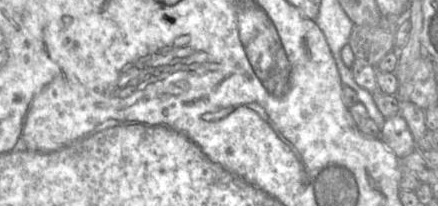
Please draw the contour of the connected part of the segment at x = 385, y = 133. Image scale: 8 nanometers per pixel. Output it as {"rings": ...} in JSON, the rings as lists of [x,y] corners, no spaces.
{"rings":[[[399,114],[385,120],[380,131],[380,140],[399,159],[416,149],[416,144],[407,123]]]}

